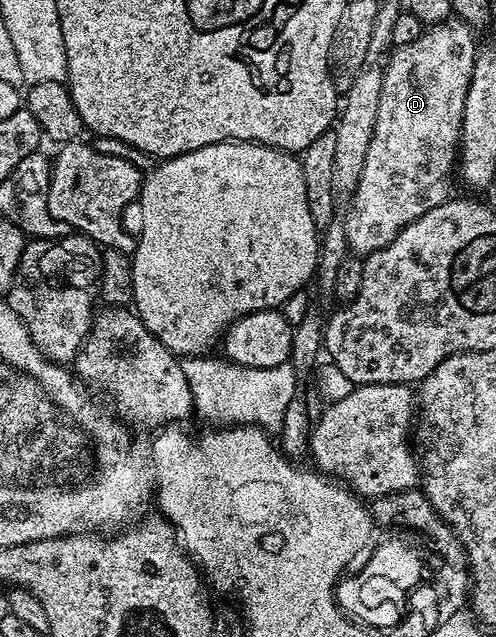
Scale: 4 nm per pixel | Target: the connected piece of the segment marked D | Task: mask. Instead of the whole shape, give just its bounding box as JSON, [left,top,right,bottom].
[343,21,478,255]

